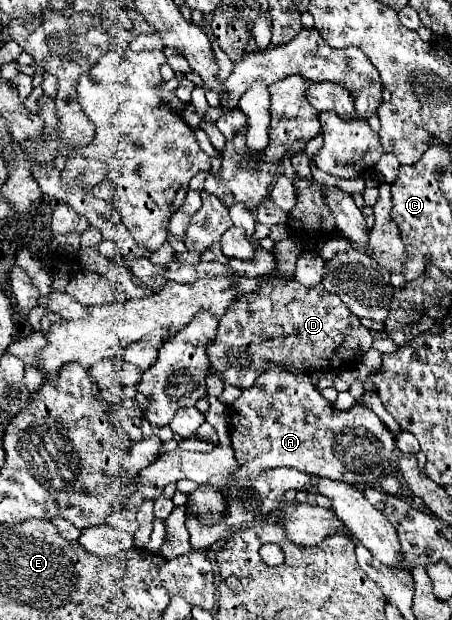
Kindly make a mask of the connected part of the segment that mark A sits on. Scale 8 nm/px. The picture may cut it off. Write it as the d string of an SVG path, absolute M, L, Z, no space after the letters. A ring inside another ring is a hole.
M270 365L254 381L252 387L242 389L240 397L232 403L230 409L230 439L234 447L234 457L240 465L236 479L258 477L264 469L274 467L294 467L310 475L328 477L334 481L344 481L348 485L374 485L382 477L382 469L388 467L396 451L396 435L390 433L376 413L362 405L354 405L350 411L336 411L330 403L316 391L310 383L310 377L292 367Z

